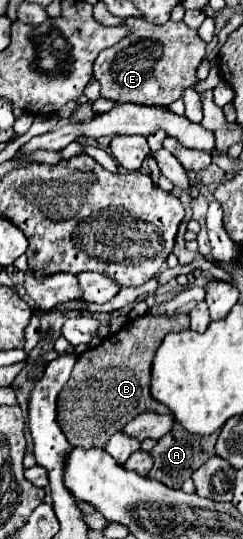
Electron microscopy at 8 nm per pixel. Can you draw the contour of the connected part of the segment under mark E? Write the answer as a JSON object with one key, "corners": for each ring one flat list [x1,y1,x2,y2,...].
{"corners":[[126,18,124,28,130,34,120,42,116,42,114,46,102,50,94,62,94,78,100,82,104,98,110,98,120,104,134,102,134,104,146,104,146,106,168,106,170,102,182,96,182,90,186,86,192,86,198,80,196,68,204,58,204,50,206,50,206,42,198,36,198,30,188,28,182,20,180,22,168,20,162,26,154,26,150,22,142,22,142,18]]}

